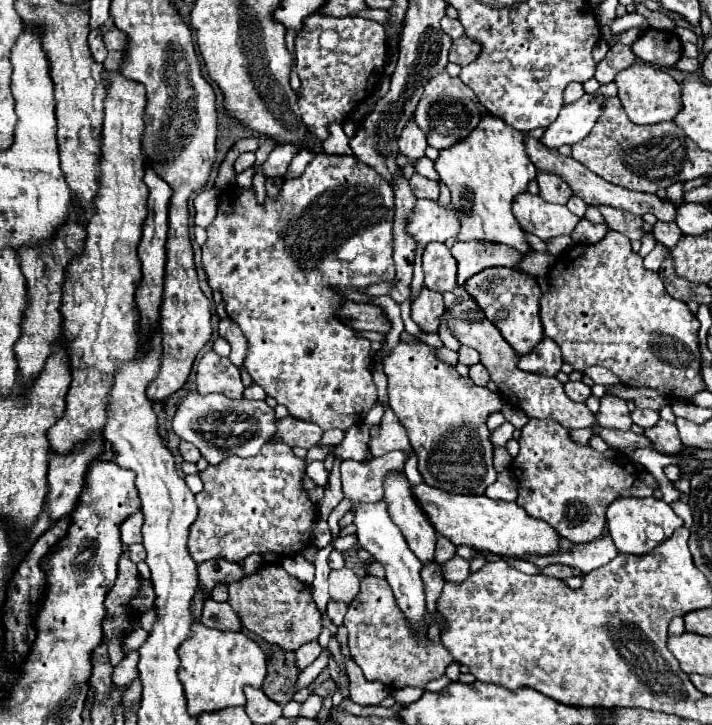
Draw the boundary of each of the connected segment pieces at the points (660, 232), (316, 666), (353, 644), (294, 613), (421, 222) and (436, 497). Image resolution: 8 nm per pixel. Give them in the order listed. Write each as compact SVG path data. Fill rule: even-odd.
M655 222L653 224L653 236L657 242L665 244L667 248L673 248L677 244L677 240L681 238L681 230L677 228L675 222Z
M322 650L319 657L299 675L299 678L295 684L296 691L302 689L303 686L307 686L307 684L310 684L321 673L323 668L328 666L328 661L329 652Z
M365 576L361 580L359 594L347 606L345 628L349 630L351 658L363 670L365 678L383 682L391 690L399 690L405 686L425 690L427 682L441 678L447 664L453 662L443 644L419 640L413 630L409 630L409 622L405 622L405 617L399 612L385 578Z
M279 562L263 564L255 574L231 582L227 602L241 616L247 630L285 650L297 650L301 644L319 636L321 612L311 598L311 586L287 574Z
M417 200L415 212L409 216L407 232L423 246L433 240L457 240L459 210L455 210L453 204L441 206L437 200Z
M419 484L413 488L423 512L429 516L437 534L449 538L453 544L467 544L481 552L505 554L515 558L525 556L549 556L559 552L559 534L539 518L529 518L529 514L517 502L491 500L487 496L475 494L449 494L435 490L429 484Z

